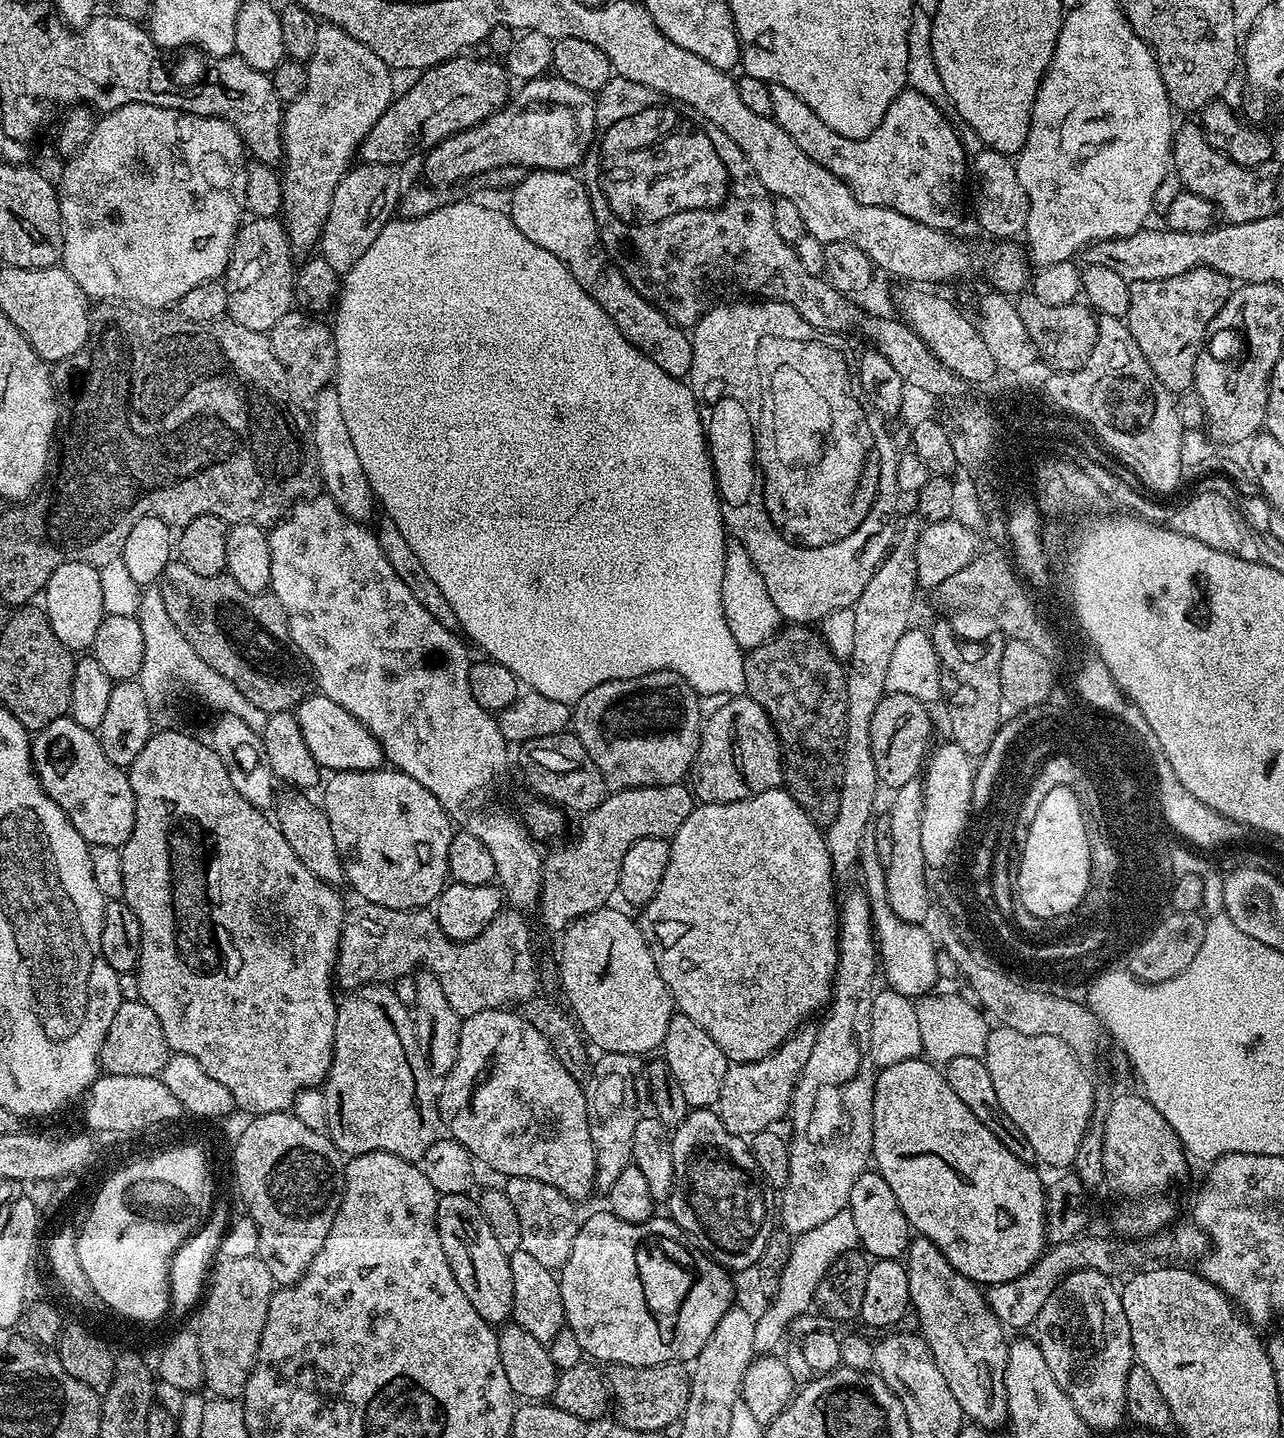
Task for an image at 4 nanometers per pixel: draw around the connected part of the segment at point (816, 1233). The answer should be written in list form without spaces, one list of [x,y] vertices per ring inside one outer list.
[[[847,1210],[834,1214],[822,1226],[814,1226],[814,1230],[806,1230],[802,1235],[792,1241],[790,1258],[787,1266],[782,1270],[779,1288],[767,1301],[768,1309],[759,1313],[754,1338],[756,1339],[756,1351],[760,1354],[768,1354],[773,1351],[776,1344],[776,1335],[787,1326],[788,1323],[799,1321],[800,1317],[809,1311],[813,1303],[816,1287],[828,1269],[841,1259],[845,1254],[857,1247],[856,1231],[854,1230],[854,1218]]]

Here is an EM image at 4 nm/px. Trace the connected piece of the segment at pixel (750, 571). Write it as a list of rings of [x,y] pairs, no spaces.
[[[735,542],[724,549],[724,573],[722,574],[722,610],[726,614],[726,626],[730,626],[730,634],[734,634],[734,642],[745,650],[762,646],[771,636],[775,636],[782,627],[782,617],[766,591],[766,582],[762,582],[762,574],[750,562],[750,554]]]

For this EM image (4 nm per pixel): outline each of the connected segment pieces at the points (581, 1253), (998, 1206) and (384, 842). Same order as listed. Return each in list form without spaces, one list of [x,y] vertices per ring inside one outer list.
[[[607,1210],[596,1212],[593,1216],[585,1215],[578,1234],[574,1238],[574,1250],[570,1250],[570,1258],[566,1258],[563,1268],[559,1269],[558,1272],[566,1326],[570,1330],[574,1330],[574,1338],[578,1338],[578,1346],[582,1346],[585,1357],[591,1358],[593,1361],[605,1360],[605,1365],[608,1366],[625,1364],[635,1368],[658,1366],[659,1364],[680,1364],[685,1362],[684,1360],[695,1361],[696,1355],[702,1350],[702,1346],[706,1346],[710,1334],[714,1334],[714,1328],[718,1326],[718,1322],[722,1322],[722,1314],[726,1314],[734,1304],[732,1280],[728,1277],[731,1276],[729,1269],[723,1268],[715,1259],[711,1260],[699,1246],[701,1247],[693,1237],[682,1231],[676,1225],[675,1220],[671,1218],[665,1218],[665,1220],[653,1218],[647,1220],[645,1224],[635,1224],[634,1222],[620,1220]]]
[[[917,1058],[886,1065],[877,1071],[873,1090],[872,1160],[875,1171],[886,1178],[886,1186],[898,1198],[909,1229],[934,1242],[946,1262],[978,1286],[1010,1282],[1026,1274],[1044,1255],[1045,1181],[1040,1181],[1029,1161],[1010,1154],[1003,1142],[974,1118],[970,1106],[950,1090],[943,1071],[935,1063]]]
[[[388,766],[365,772],[332,772],[329,777],[322,807],[326,818],[330,818],[330,830],[334,830],[334,846],[338,846],[344,863],[347,887],[352,887],[361,901],[387,908],[428,908],[439,900],[450,880],[448,859],[454,821],[438,798],[405,772]]]

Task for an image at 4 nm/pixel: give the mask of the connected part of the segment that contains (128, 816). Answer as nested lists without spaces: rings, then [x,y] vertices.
[[[71,715],[54,718],[32,736],[32,765],[46,794],[62,806],[74,830],[89,845],[120,848],[130,838],[136,817],[134,790],[127,771],[106,758],[100,737],[93,729],[78,726]]]

